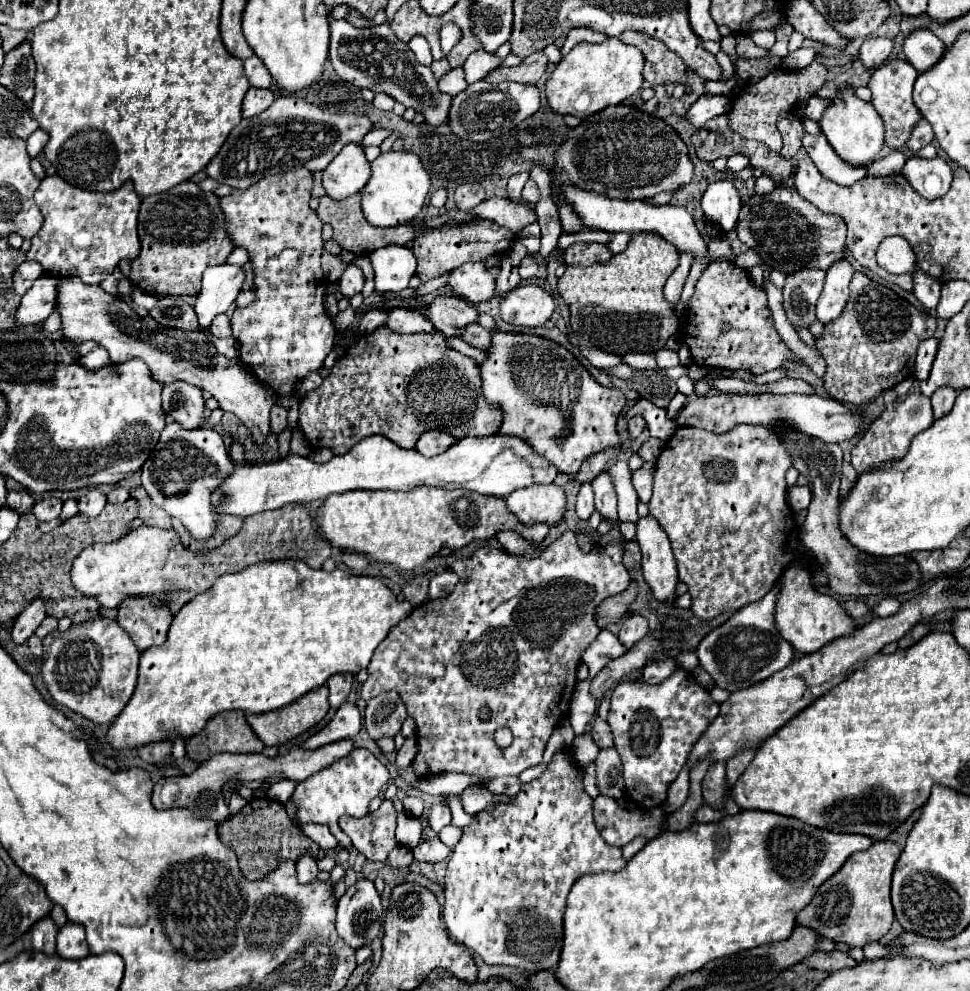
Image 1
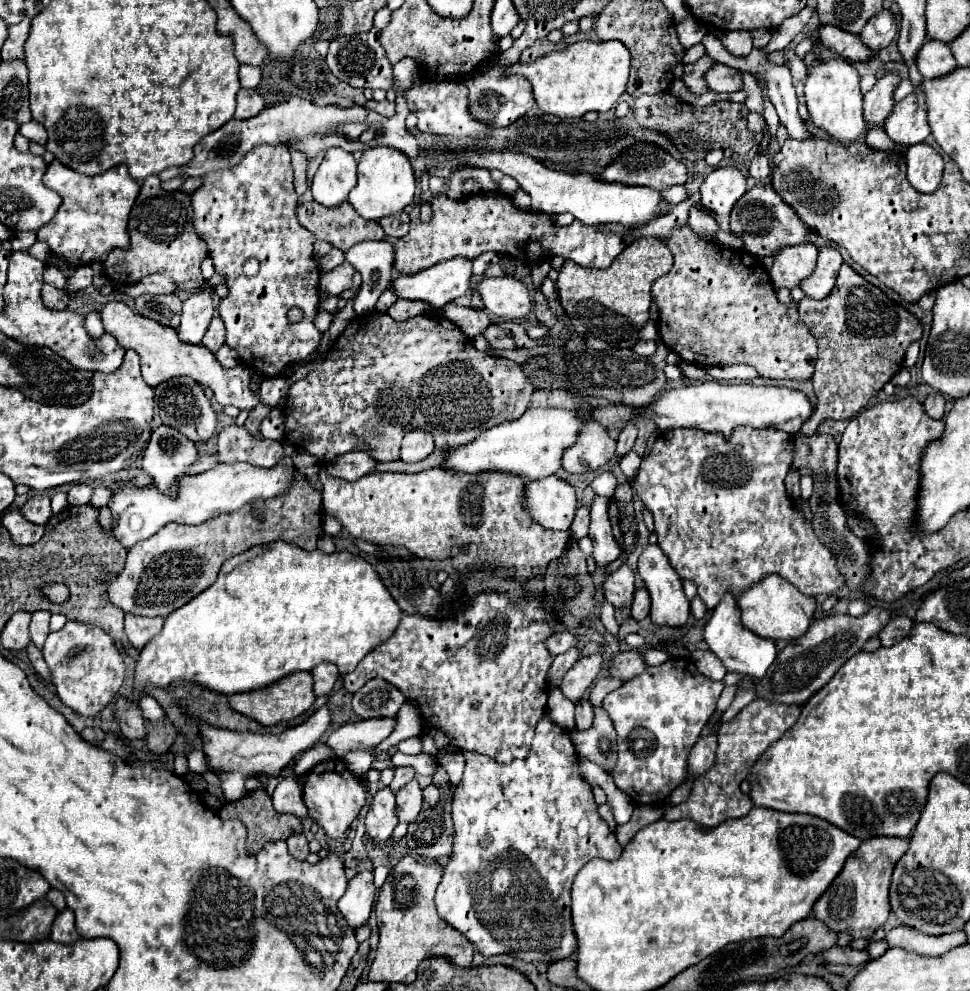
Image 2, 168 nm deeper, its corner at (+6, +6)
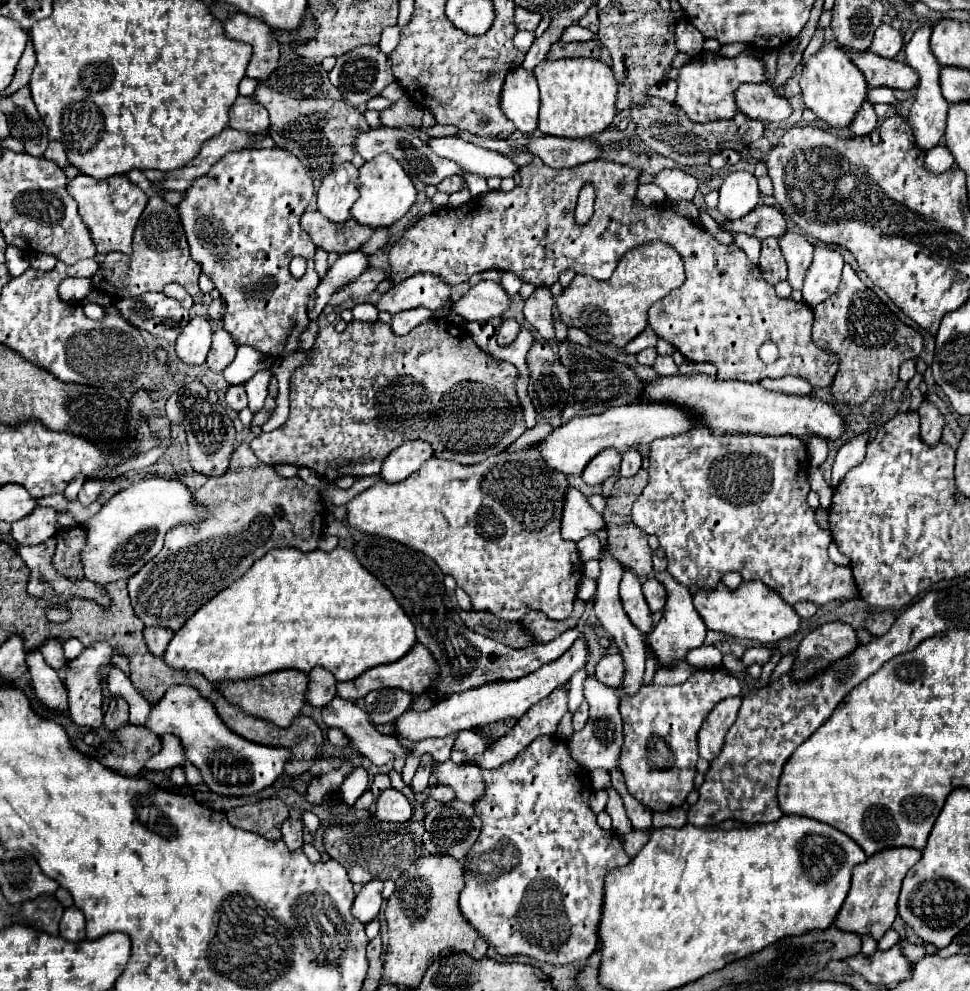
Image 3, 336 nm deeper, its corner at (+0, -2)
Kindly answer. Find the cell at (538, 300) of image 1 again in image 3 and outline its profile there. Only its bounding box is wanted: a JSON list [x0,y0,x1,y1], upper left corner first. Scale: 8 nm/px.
[452,280,512,320]

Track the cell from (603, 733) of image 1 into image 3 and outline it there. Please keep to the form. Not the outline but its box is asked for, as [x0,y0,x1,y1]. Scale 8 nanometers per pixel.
[572,702,588,730]

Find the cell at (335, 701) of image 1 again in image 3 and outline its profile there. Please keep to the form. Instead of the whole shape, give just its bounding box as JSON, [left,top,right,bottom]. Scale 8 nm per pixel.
[306,668,336,706]

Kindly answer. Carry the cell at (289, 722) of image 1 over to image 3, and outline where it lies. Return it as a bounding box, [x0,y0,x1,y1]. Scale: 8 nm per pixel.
[218,672,308,728]

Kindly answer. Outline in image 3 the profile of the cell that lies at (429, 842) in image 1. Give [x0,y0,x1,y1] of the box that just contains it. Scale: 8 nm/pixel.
[422,800,482,860]

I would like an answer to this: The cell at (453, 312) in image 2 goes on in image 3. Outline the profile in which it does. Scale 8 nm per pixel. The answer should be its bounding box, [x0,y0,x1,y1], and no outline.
[498,318,520,346]

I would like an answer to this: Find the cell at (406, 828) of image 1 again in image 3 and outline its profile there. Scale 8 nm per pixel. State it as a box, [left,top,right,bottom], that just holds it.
[410,768,430,794]

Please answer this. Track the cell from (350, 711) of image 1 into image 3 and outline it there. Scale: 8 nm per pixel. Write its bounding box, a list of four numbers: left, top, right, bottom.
[146,686,292,796]

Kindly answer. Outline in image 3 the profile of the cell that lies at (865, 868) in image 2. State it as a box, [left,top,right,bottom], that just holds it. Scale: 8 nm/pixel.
[834,848,920,940]

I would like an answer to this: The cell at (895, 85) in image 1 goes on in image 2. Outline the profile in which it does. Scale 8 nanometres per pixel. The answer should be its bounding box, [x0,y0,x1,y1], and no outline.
[864,74,900,126]

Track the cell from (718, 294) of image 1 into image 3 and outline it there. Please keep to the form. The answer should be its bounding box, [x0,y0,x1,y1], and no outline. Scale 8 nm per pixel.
[390,160,838,390]

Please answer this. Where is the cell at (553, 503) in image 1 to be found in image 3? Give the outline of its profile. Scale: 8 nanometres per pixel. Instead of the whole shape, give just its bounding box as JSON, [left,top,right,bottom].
[560,486,604,540]

